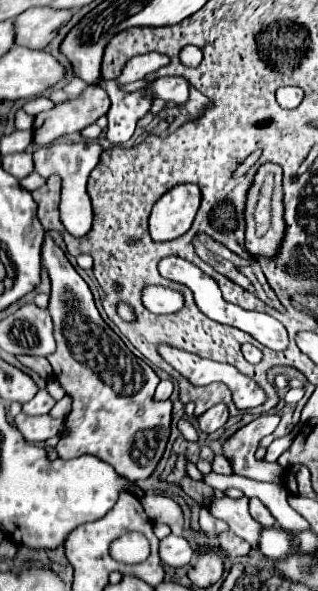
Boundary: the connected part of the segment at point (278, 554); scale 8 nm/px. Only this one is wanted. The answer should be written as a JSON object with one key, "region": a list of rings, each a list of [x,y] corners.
{"region":[[[266,528],[260,536],[260,552],[272,560],[284,560],[292,550],[298,548],[296,540],[290,540],[286,532],[278,528]]]}

